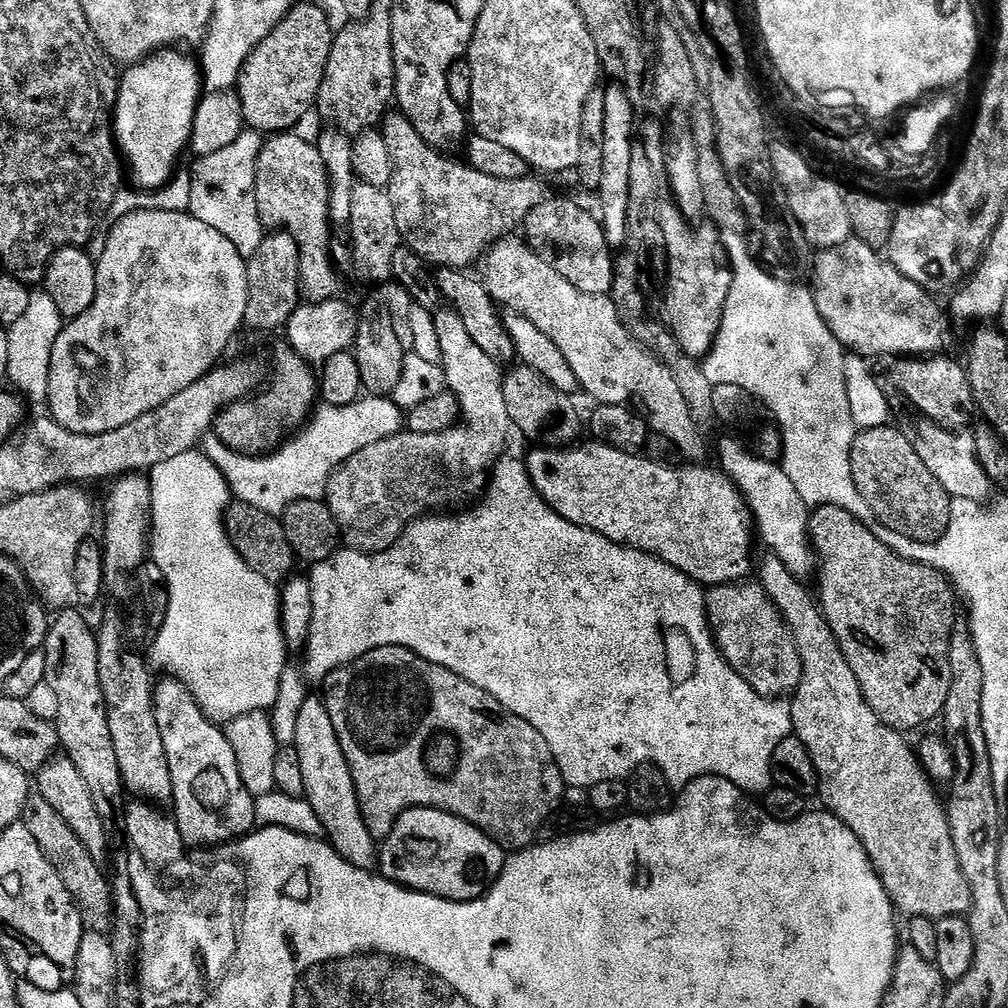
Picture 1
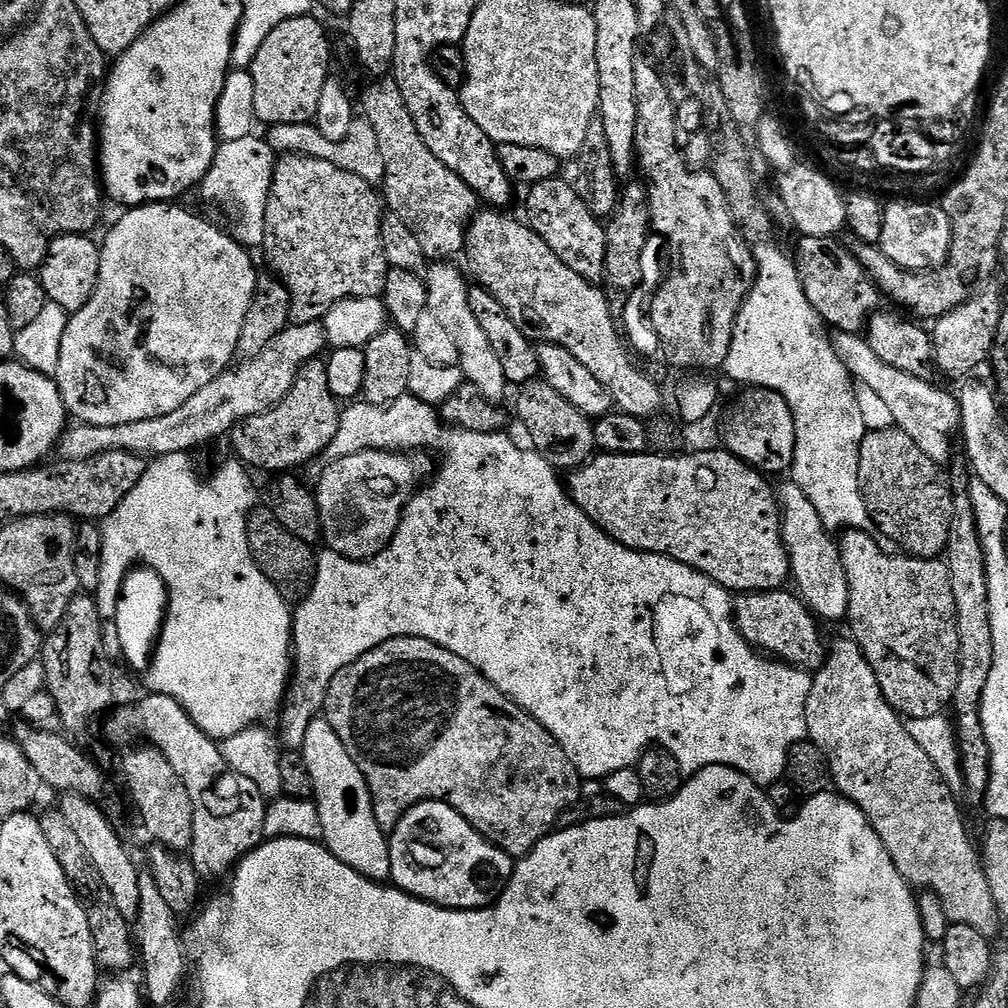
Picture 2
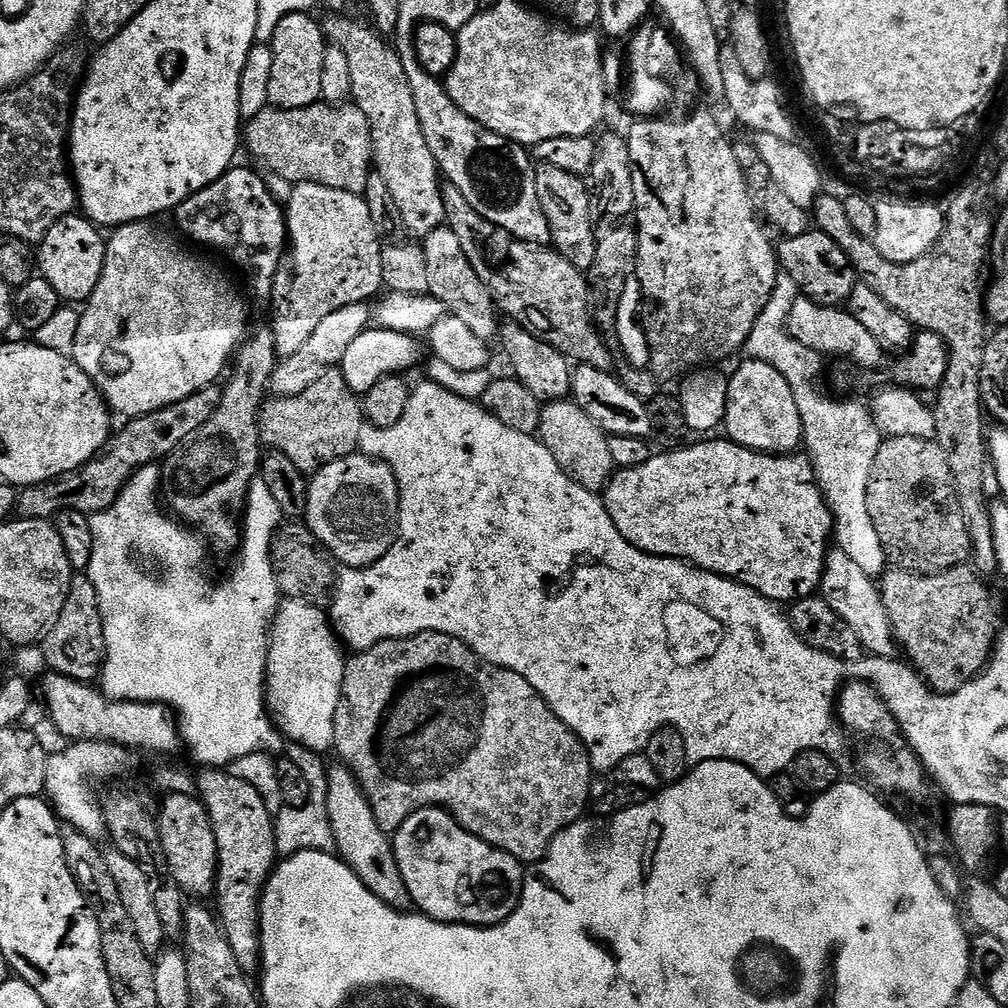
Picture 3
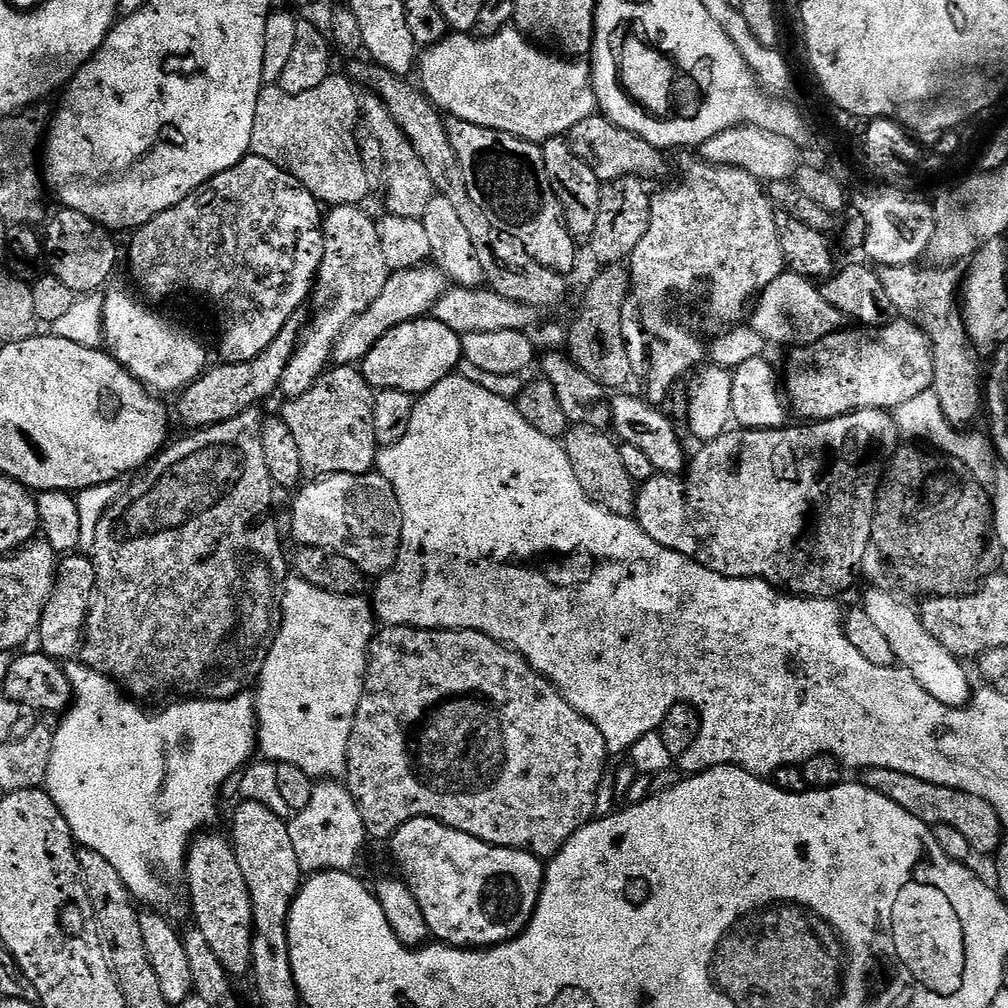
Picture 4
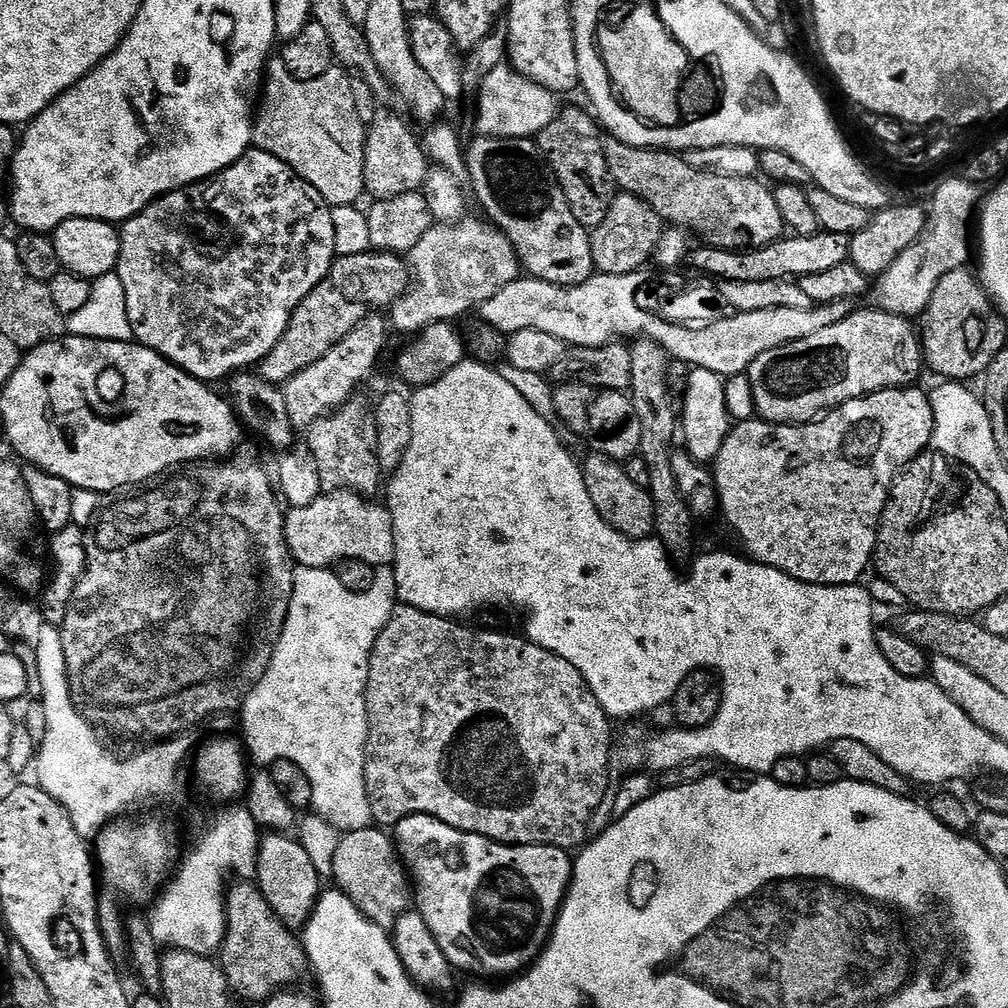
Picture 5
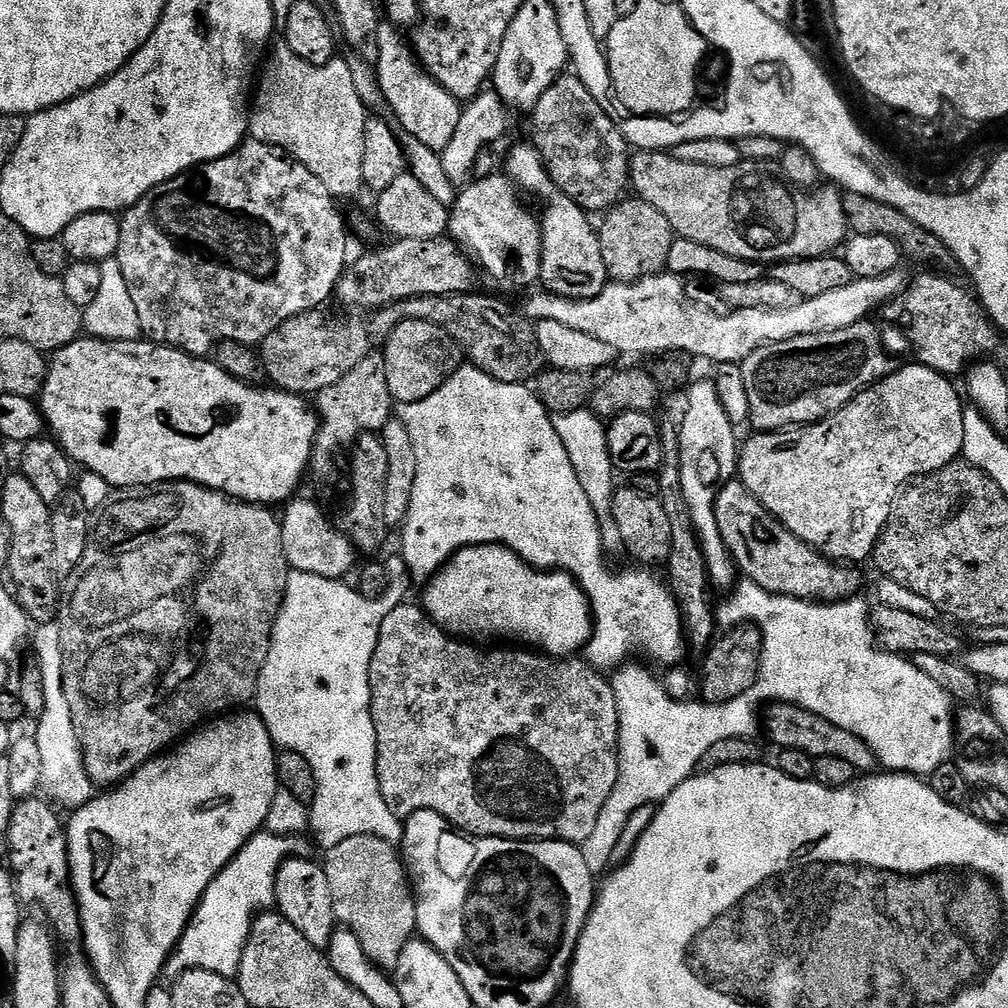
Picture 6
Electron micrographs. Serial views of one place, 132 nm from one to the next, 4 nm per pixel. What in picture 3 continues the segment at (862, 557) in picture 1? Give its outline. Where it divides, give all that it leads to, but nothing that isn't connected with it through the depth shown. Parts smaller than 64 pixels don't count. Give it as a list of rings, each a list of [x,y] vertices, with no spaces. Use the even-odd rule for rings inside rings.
[[[967,563],[958,565],[945,572],[918,576],[915,572],[888,570],[884,581],[879,581],[880,598],[886,614],[892,623],[899,651],[920,673],[925,685],[934,692],[951,694],[966,686],[971,680],[983,673],[1002,631],[1000,625],[1000,604],[992,597],[992,592],[983,584],[981,573]]]

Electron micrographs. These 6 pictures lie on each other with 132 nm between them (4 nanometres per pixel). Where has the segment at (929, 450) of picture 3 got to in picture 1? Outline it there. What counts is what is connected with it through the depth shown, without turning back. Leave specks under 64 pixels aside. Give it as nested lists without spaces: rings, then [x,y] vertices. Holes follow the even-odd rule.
[[[892,427],[857,431],[850,450],[854,486],[858,494],[866,498],[866,506],[874,510],[882,526],[906,534],[906,538],[914,538],[914,542],[929,544],[946,534],[952,521],[950,506],[953,497],[948,495],[942,482],[926,470],[913,438],[911,440],[906,433]]]

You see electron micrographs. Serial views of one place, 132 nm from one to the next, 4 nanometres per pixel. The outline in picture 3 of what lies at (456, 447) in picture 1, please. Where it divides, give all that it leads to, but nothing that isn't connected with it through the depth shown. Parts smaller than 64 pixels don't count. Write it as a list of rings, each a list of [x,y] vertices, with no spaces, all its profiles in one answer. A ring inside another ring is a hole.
[[[441,226],[422,241],[422,247],[426,254],[426,271],[430,278],[430,295],[441,300],[451,315],[462,318],[462,322],[466,322],[466,326],[470,326],[470,330],[478,334],[478,338],[486,342],[495,341],[498,336],[498,309],[482,278],[474,274],[474,266],[470,266],[470,258],[466,258],[462,242],[458,242],[458,234],[454,234],[452,228]],[[353,454],[320,468],[308,481],[306,525],[344,568],[371,568],[398,539],[400,483],[386,462]]]

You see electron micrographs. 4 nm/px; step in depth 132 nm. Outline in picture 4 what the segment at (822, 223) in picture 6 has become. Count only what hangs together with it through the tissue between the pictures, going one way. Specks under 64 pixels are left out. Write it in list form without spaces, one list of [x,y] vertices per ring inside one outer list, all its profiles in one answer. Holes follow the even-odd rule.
[[[594,114],[590,118],[582,118],[578,126],[574,126],[566,134],[568,144],[576,156],[585,154],[590,161],[596,177],[601,182],[626,178],[627,176],[664,176],[668,172],[668,164],[664,161],[665,153],[659,148],[650,146],[642,137],[635,136],[630,130],[622,130],[618,125],[608,121],[603,114]]]

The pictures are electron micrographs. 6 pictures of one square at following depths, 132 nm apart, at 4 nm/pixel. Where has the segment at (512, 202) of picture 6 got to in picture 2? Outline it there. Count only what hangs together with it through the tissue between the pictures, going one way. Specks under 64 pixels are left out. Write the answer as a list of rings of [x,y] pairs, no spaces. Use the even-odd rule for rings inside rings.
[[[319,323],[297,324],[284,328],[254,359],[241,363],[240,369],[222,373],[210,386],[202,386],[197,394],[188,398],[177,410],[162,418],[144,419],[142,422],[126,423],[122,426],[90,426],[78,424],[67,429],[58,445],[59,455],[65,460],[85,460],[102,452],[121,449],[150,458],[166,454],[192,452],[193,449],[216,440],[219,436],[227,437],[240,421],[254,414],[262,414],[294,386],[302,366],[317,359],[320,351],[326,348],[323,327]]]

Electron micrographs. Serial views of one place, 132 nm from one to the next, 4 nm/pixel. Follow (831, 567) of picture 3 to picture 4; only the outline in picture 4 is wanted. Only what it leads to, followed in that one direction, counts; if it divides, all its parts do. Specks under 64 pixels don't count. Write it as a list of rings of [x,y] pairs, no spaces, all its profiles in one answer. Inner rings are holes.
[[[872,588],[864,596],[862,607],[867,617],[874,622],[875,628],[886,638],[886,642],[890,642],[890,650],[894,650],[894,658],[899,667],[907,668],[908,673],[918,682],[918,686],[922,686],[922,690],[926,690],[926,694],[930,694],[930,698],[938,698],[938,702],[942,702],[951,708],[963,708],[971,701],[974,695],[974,688],[968,681],[968,672],[963,668],[961,661],[957,657],[952,656],[942,646],[932,634],[930,634],[922,621],[920,621],[920,613],[915,607],[911,608],[908,604],[903,604],[896,596],[891,596],[884,588]]]

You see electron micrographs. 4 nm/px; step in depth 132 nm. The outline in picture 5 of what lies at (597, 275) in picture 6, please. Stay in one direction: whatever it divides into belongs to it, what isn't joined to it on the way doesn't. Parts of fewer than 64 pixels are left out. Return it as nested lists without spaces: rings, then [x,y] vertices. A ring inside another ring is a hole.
[[[477,137],[467,147],[465,167],[484,214],[515,246],[523,271],[531,279],[569,288],[592,277],[594,265],[589,229],[574,218],[563,188],[533,139]]]

